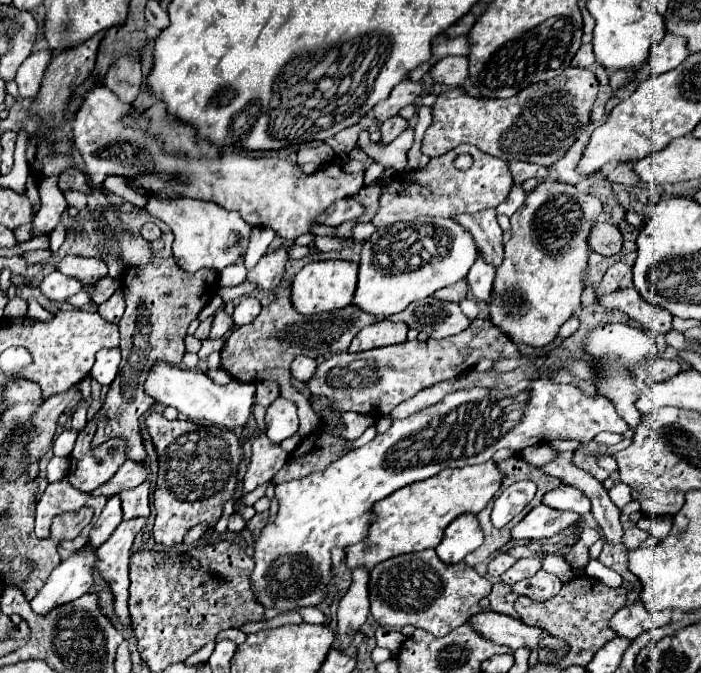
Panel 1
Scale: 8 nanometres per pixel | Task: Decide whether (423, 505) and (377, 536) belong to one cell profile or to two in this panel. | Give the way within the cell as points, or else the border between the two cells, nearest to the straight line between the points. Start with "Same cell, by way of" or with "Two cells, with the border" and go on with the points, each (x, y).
Same cell, by way of (414, 517), (405, 527)

